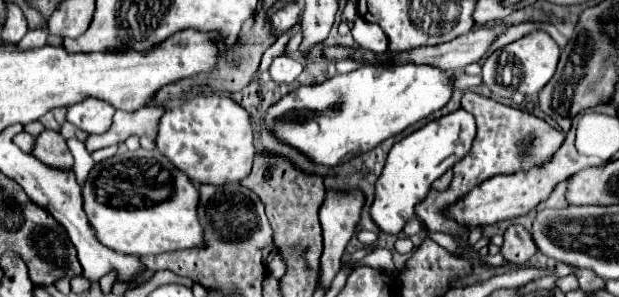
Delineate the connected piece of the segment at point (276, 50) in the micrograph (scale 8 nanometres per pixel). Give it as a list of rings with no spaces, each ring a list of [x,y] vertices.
[[[301,21],[298,22],[293,28],[282,33],[276,40],[276,42],[271,45],[263,54],[261,58],[261,63],[256,72],[256,76],[259,76],[264,71],[268,70],[273,60],[283,54],[286,44],[296,33],[300,31]]]

